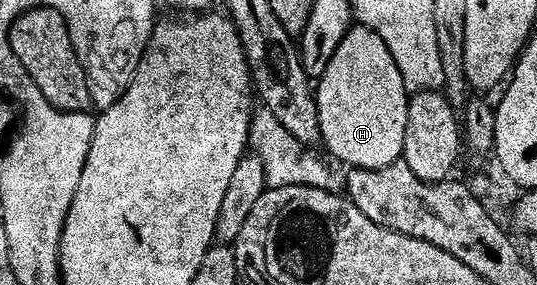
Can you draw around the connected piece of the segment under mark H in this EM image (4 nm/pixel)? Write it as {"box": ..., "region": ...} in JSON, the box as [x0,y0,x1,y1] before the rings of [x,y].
{"box":[314,26,410,169],"region":[[[359,26],[352,27],[346,38],[342,38],[338,54],[334,54],[330,66],[326,66],[326,74],[318,82],[314,93],[321,120],[322,144],[328,147],[327,155],[333,161],[341,160],[348,164],[349,169],[385,168],[403,157],[410,93],[402,82],[402,70],[398,70],[394,54],[386,50],[386,42],[382,42],[376,32]]]}

